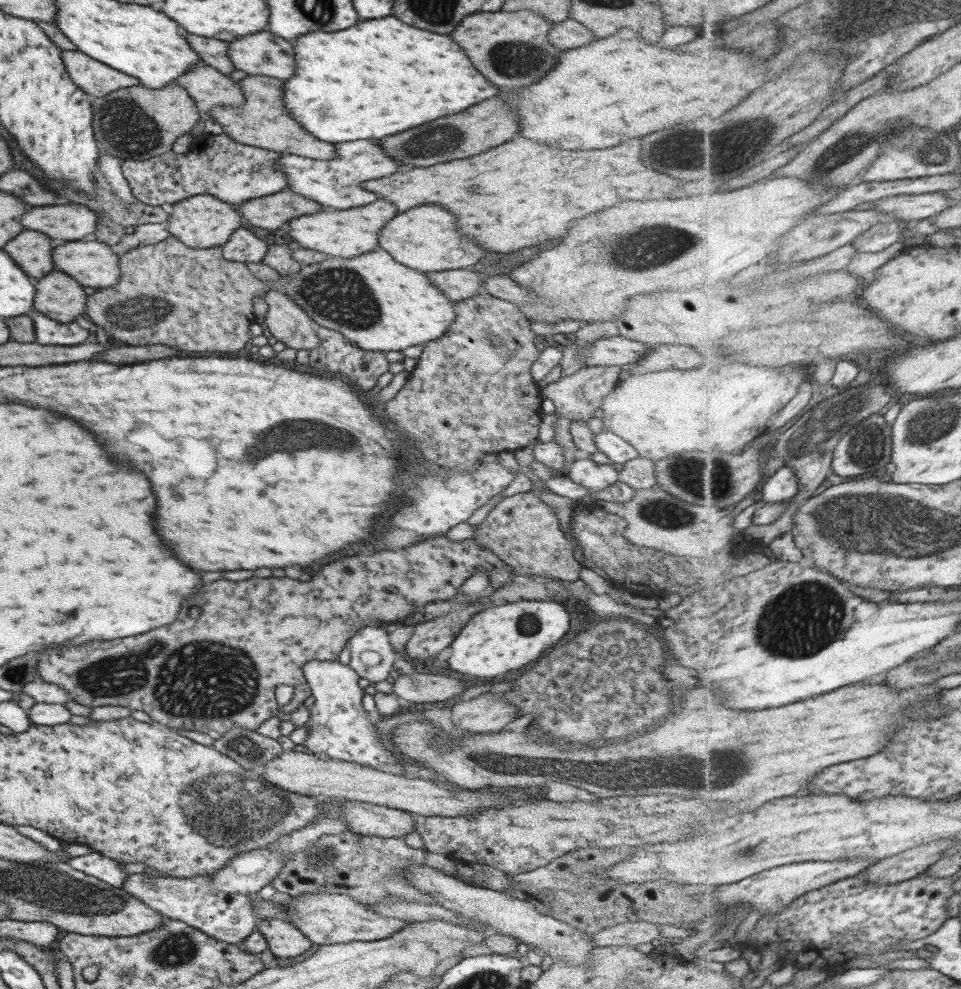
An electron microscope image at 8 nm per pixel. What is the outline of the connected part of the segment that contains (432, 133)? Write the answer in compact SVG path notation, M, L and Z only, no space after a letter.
M489 98L459 114L451 114L439 120L427 122L423 126L415 126L401 134L383 138L379 140L379 146L391 160L397 160L405 166L433 166L439 162L449 162L449 160L479 154L487 148L493 148L497 144L511 140L515 134L517 134L515 114L507 108L507 104L501 98Z

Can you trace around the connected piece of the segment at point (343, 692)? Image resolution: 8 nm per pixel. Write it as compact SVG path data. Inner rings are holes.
M337 660L304 662L302 671L314 698L313 704L309 707L309 717L304 723L307 726L307 738L303 740L303 748L307 748L312 755L371 768L383 766L388 772L401 775L403 766L399 763L400 754L389 751L387 746L381 744L376 728L369 721L369 716L361 705L361 696L364 693L357 685L359 677L355 671Z

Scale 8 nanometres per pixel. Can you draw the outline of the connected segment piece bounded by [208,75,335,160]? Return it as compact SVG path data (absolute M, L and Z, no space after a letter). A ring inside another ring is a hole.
M247 75L238 80L241 88L242 103L238 108L219 107L208 111L209 118L221 126L223 133L231 140L247 146L257 146L278 154L296 154L315 160L329 160L335 157L335 146L311 138L301 130L281 106L281 82L275 78L263 78L259 75Z

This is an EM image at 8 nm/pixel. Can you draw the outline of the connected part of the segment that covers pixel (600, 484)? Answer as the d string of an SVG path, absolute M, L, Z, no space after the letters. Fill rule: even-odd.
M590 459L574 461L564 474L574 484L585 488L589 493L599 493L609 484L617 481L617 472L613 466L595 464Z

